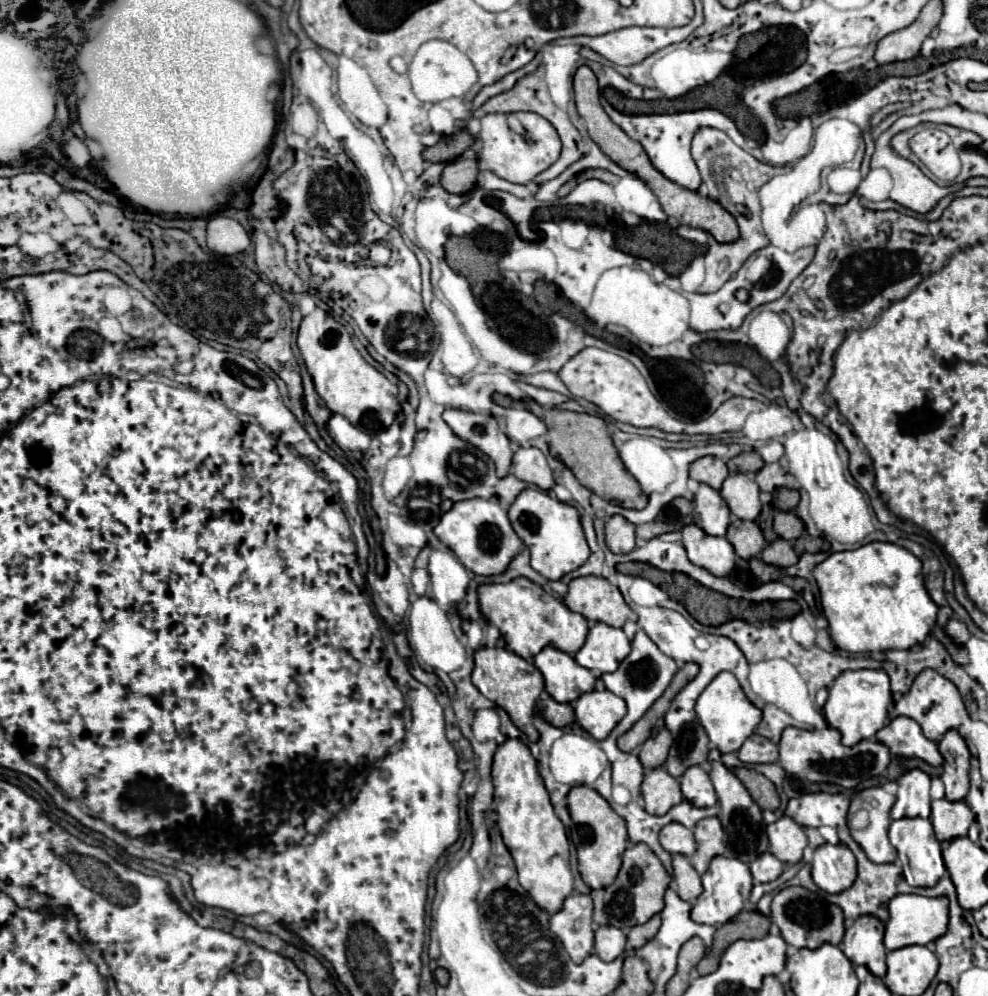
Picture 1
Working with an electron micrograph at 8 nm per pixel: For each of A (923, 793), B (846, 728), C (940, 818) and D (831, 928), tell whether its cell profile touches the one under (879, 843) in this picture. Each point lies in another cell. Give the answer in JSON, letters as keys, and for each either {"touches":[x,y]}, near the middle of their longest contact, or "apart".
{"A":{"touches":[891,808]},"B":"apart","C":"apart","D":"apart"}

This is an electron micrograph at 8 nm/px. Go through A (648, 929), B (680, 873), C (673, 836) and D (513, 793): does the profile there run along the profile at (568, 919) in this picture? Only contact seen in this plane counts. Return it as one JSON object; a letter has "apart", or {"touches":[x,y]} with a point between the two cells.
{"A":"apart","B":"apart","C":"apart","D":{"touches":[563,903]}}

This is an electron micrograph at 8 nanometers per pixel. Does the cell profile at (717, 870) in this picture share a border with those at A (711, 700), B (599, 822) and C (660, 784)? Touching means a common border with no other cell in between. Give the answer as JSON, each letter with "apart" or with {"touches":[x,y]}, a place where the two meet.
{"A":"apart","B":"apart","C":"apart"}

